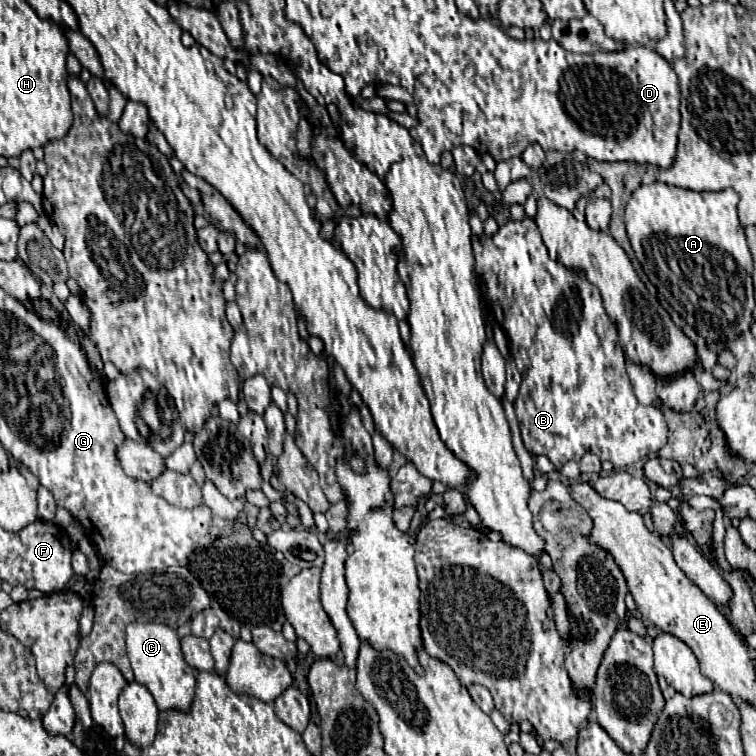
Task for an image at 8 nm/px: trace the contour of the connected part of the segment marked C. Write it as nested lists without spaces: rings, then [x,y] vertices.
[[[130,623],[126,627],[126,649],[136,683],[144,685],[152,693],[160,711],[190,711],[196,689],[196,671],[184,661],[180,639],[174,629],[160,623]]]

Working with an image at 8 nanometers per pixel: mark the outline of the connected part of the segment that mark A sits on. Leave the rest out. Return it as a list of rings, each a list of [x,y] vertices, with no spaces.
[[[654,181],[640,185],[624,213],[624,223],[632,249],[642,263],[644,273],[656,285],[658,293],[688,321],[690,327],[710,341],[732,341],[750,329],[754,309],[752,289],[752,255],[748,251],[744,229],[736,215],[738,195],[732,189],[724,191],[690,191]]]

